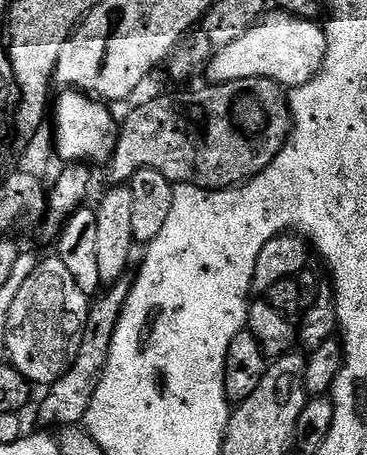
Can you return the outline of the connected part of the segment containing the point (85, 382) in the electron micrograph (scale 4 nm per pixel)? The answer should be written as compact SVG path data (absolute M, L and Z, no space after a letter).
M123 276L117 282L109 283L91 301L88 320L84 324L84 336L80 336L80 352L76 352L76 360L45 391L42 403L38 406L38 418L42 422L55 422L58 428L74 428L85 423L86 413L92 404L92 396L102 379L102 369L108 364L108 352L112 348L112 336L116 332L116 324L122 315L122 306L128 300L130 287L129 277Z

